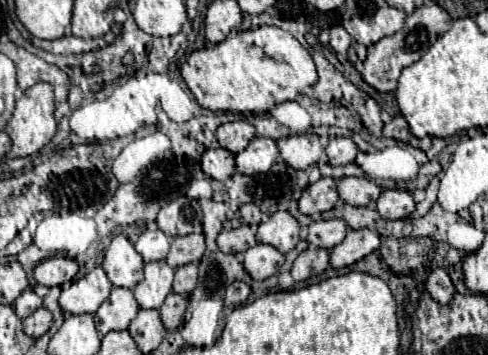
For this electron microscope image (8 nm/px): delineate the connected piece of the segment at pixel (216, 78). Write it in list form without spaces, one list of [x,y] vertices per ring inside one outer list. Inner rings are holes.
[[[262,25],[258,29],[238,31],[234,37],[224,39],[218,45],[210,45],[194,51],[180,67],[180,73],[196,97],[196,101],[210,111],[232,111],[232,113],[266,113],[274,105],[284,101],[294,101],[306,87],[312,87],[318,81],[314,61],[310,53],[284,29],[274,25]]]

